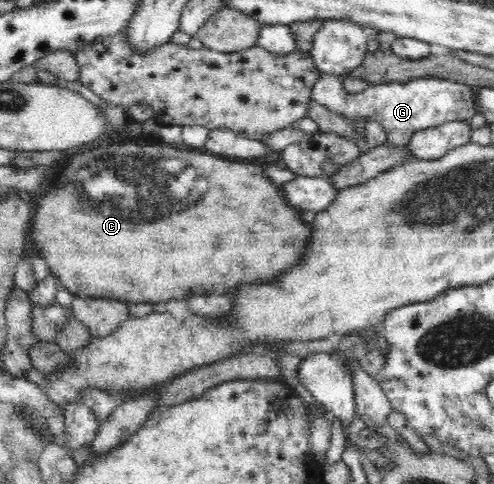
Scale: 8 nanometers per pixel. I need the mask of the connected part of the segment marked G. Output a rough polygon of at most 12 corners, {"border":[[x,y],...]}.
{"border":[[322,73],[311,96],[386,143],[470,120],[476,87],[442,77],[348,93]]}

